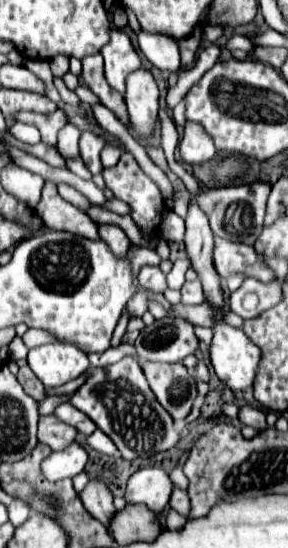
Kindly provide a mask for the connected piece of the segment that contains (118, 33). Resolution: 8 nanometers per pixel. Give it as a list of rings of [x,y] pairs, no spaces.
[[[110,30],[110,41],[100,54],[104,56],[104,76],[110,88],[124,94],[126,92],[126,76],[142,68],[140,56],[132,48],[130,38],[122,30]]]

